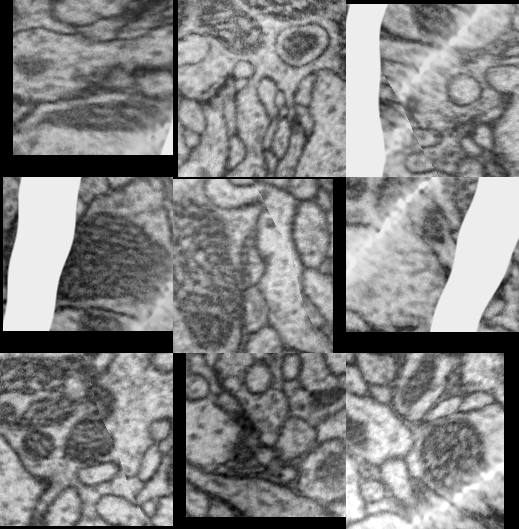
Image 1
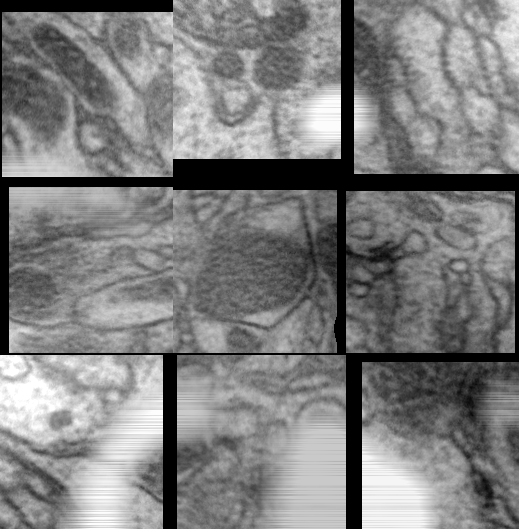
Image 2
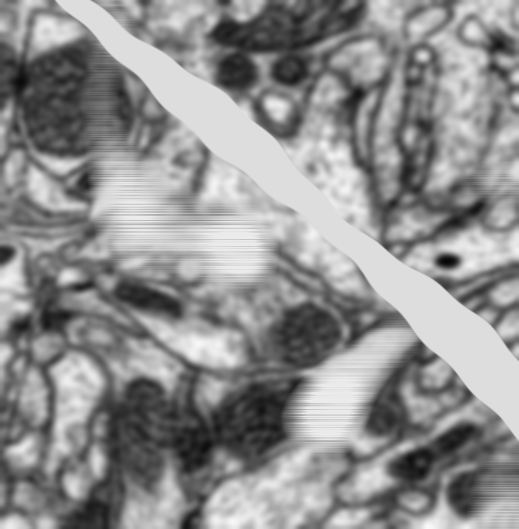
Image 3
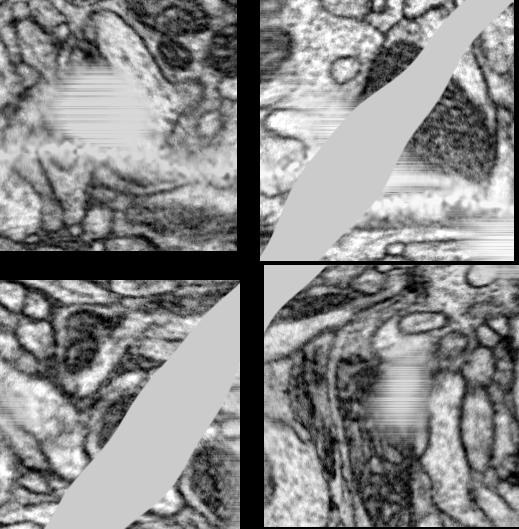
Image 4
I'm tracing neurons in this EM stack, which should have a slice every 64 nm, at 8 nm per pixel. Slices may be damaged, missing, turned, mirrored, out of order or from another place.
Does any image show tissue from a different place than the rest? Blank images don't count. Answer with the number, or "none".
none

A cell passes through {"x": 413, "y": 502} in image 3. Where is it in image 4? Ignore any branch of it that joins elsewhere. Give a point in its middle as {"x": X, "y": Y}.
{"x": 36, "y": 483}

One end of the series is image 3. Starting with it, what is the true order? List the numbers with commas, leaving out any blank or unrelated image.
3, 2, 1, 4

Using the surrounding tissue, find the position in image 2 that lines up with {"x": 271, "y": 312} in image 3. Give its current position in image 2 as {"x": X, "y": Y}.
{"x": 67, "y": 278}

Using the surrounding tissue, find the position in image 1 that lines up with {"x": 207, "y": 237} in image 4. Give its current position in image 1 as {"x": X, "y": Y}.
{"x": 45, "y": 83}

